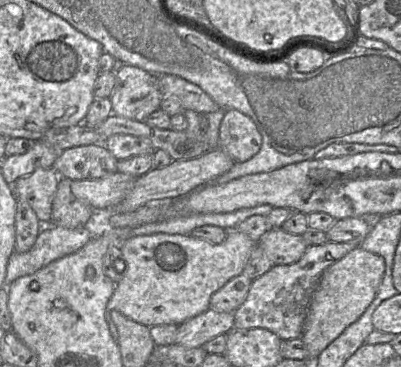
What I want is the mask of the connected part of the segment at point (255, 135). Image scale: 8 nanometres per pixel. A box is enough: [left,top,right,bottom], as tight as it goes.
[219,109,262,162]

